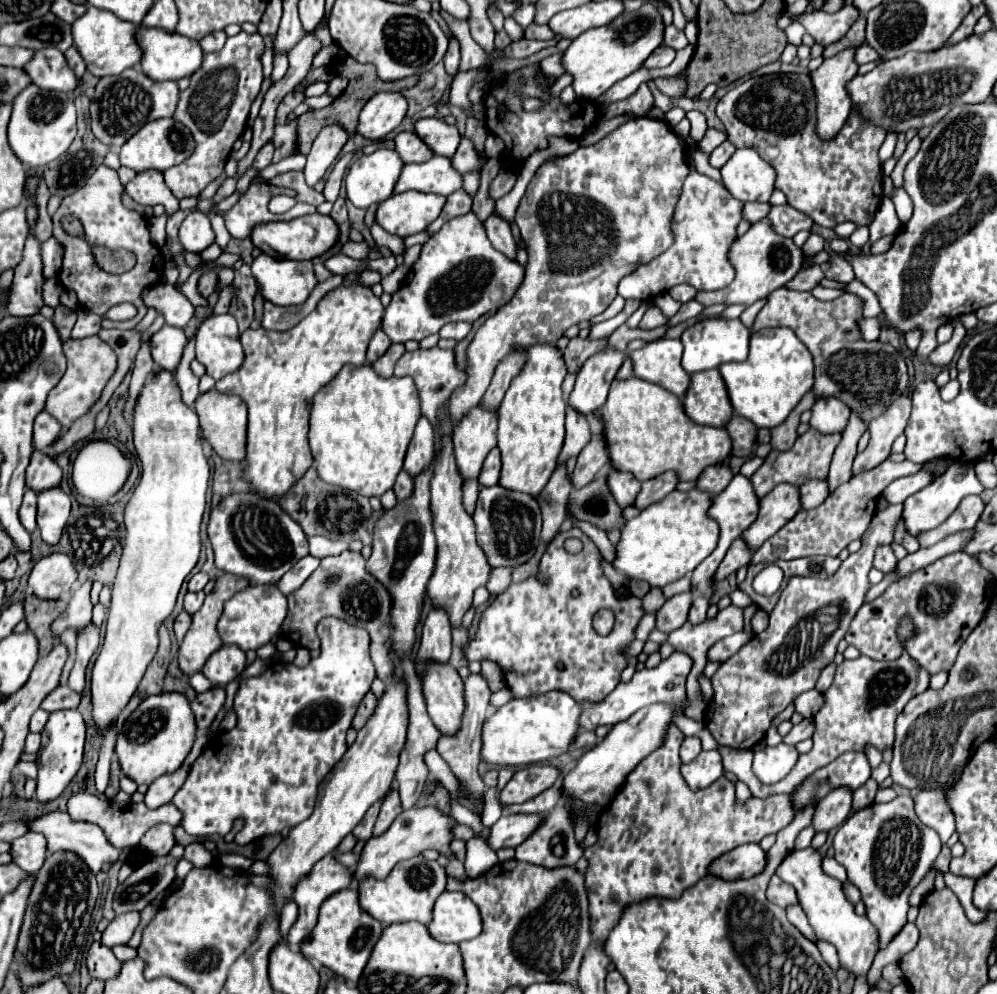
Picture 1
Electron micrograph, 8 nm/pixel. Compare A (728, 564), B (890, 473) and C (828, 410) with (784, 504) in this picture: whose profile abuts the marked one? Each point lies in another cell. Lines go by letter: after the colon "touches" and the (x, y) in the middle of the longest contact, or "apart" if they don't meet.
A: touches (746, 544)
B: touches (776, 531)
C: apart

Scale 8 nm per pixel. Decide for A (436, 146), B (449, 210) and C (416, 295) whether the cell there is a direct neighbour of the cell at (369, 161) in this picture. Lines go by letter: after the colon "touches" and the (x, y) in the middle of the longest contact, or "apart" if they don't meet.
A: apart
B: apart
C: apart

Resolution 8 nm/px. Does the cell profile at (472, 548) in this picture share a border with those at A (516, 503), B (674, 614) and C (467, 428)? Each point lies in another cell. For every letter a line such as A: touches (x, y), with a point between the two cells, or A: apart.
A: touches (479, 544)
B: apart
C: touches (455, 460)

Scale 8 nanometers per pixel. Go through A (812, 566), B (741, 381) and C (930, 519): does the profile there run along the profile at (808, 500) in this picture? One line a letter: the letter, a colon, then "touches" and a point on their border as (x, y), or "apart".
A: apart
B: apart
C: apart

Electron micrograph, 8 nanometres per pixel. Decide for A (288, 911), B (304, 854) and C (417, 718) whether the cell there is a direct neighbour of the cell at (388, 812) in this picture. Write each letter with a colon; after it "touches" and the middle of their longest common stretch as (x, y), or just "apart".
A: apart
B: touches (387, 792)
C: touches (398, 796)

